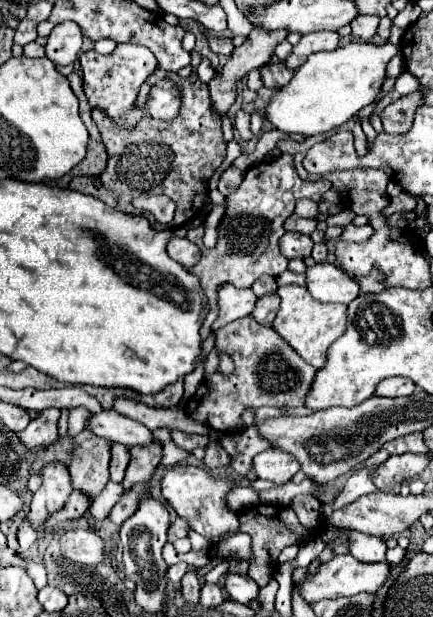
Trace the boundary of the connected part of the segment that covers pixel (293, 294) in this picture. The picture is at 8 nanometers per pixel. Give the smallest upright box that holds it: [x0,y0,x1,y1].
[273,284,347,368]

